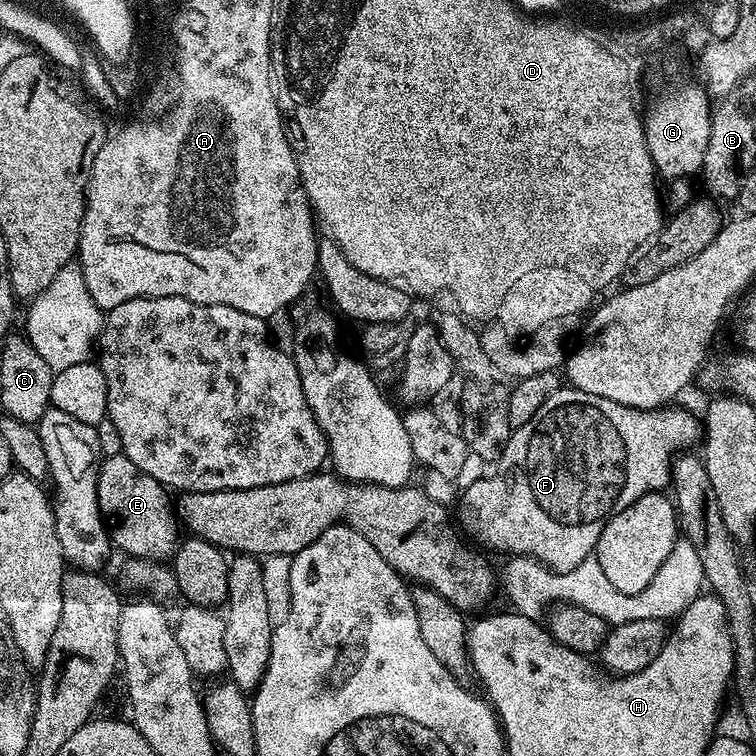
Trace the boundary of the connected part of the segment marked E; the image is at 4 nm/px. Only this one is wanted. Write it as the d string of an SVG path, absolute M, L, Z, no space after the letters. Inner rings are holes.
M123 454L105 456L98 470L98 506L113 545L124 551L125 557L137 556L147 560L167 561L176 551L178 517L170 499L169 489L158 483L146 470L138 470Z

